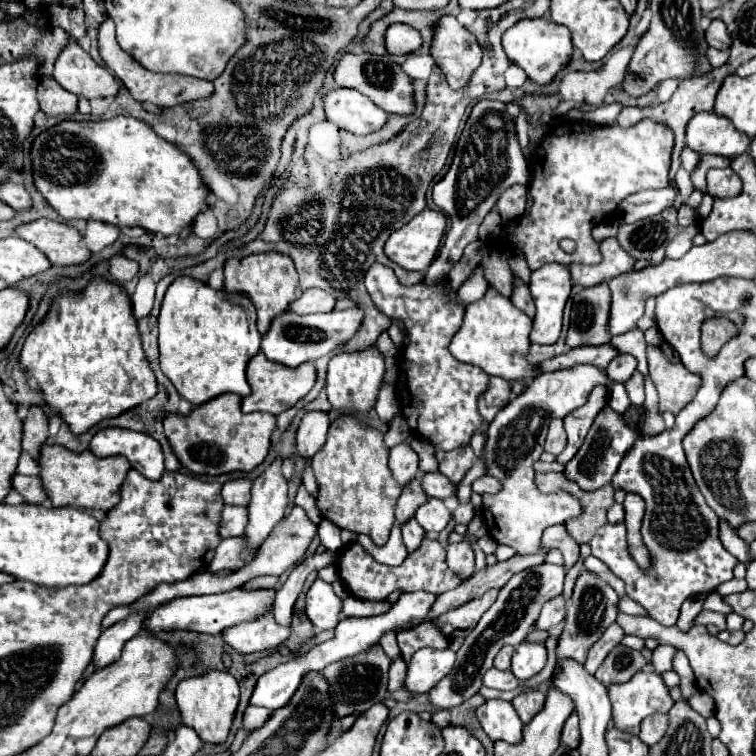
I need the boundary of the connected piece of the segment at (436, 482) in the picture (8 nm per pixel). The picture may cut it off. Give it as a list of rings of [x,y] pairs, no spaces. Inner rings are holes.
[[[432,472],[432,474],[424,474],[422,476],[422,488],[426,488],[426,494],[432,498],[448,498],[456,494],[456,486],[440,472]]]

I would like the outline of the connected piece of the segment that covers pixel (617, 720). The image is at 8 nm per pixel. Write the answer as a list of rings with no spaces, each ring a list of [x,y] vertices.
[[[644,668],[640,672],[636,672],[628,682],[624,684],[612,684],[608,686],[608,692],[610,692],[610,702],[612,702],[612,710],[614,710],[614,726],[622,732],[628,732],[628,734],[638,734],[640,732],[640,722],[646,718],[646,716],[652,716],[656,712],[668,712],[674,704],[674,700],[668,696],[668,688],[666,684],[662,682],[660,674],[656,674],[654,670],[650,668]]]

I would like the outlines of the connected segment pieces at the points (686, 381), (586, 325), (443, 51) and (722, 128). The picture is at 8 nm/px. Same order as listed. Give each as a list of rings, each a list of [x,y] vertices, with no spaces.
[[[648,346],[646,354],[650,378],[660,398],[660,412],[670,410],[672,414],[678,414],[688,402],[694,400],[701,385],[701,378],[684,366],[672,364],[658,346]]]
[[[606,282],[580,290],[572,298],[572,316],[566,344],[596,346],[610,342],[610,334],[606,334],[608,310],[610,310],[610,290]]]
[[[440,16],[434,22],[430,54],[454,90],[468,82],[482,60],[482,48],[476,38],[454,16]]]
[[[714,112],[696,114],[686,128],[686,146],[698,154],[738,156],[748,150],[750,138]]]

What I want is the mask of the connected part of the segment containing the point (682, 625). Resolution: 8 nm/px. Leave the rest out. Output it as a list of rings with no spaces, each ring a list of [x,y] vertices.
[[[698,596],[698,598],[686,600],[686,602],[682,604],[682,612],[680,612],[680,618],[678,618],[678,624],[676,624],[682,632],[690,630],[692,620],[702,612],[702,602],[704,602],[704,598],[706,598],[706,596]]]

